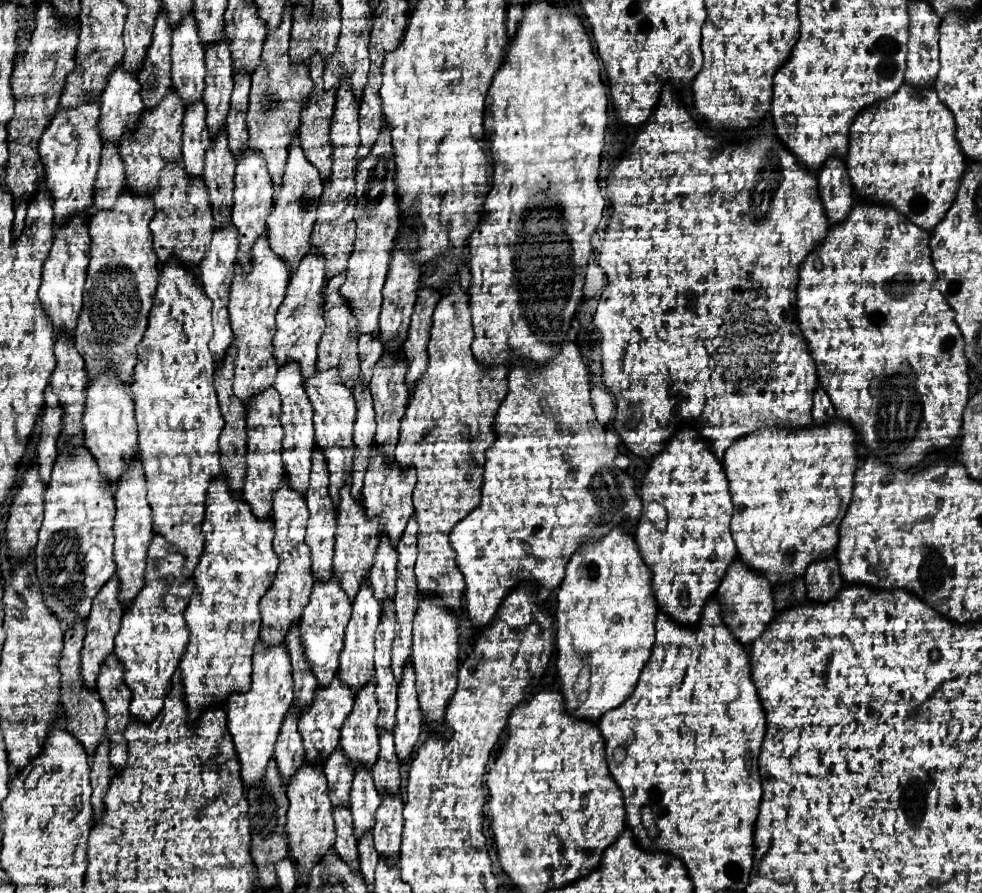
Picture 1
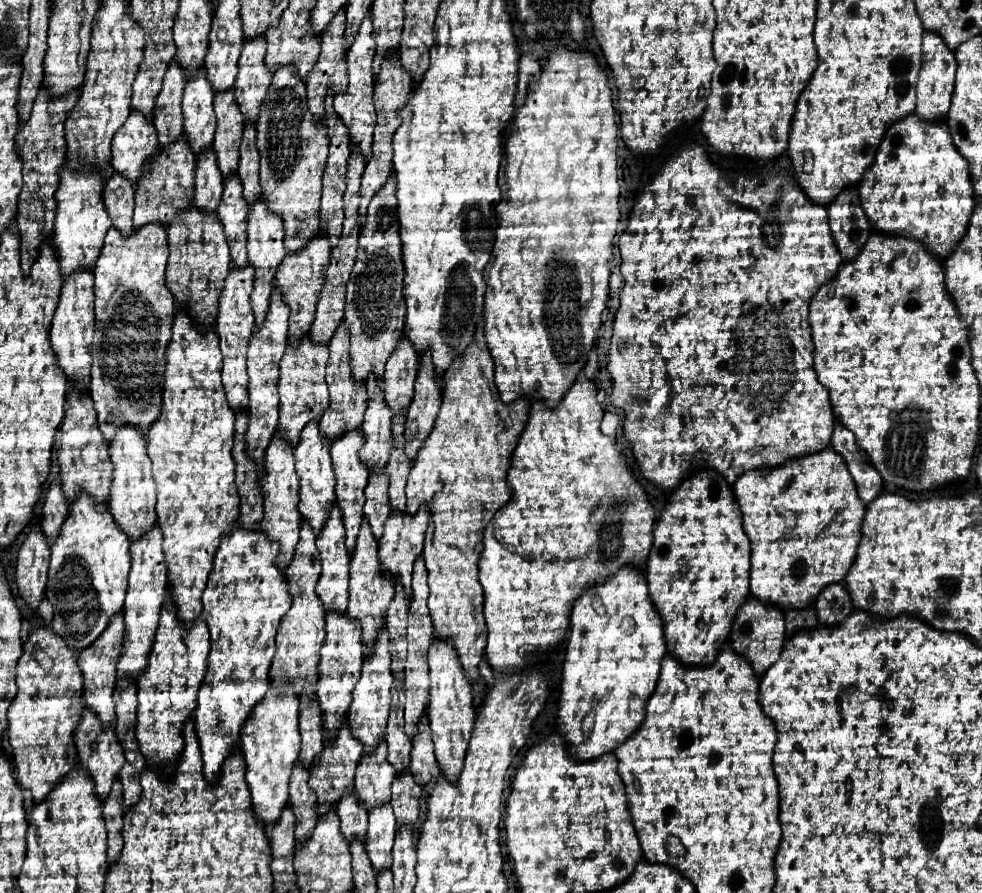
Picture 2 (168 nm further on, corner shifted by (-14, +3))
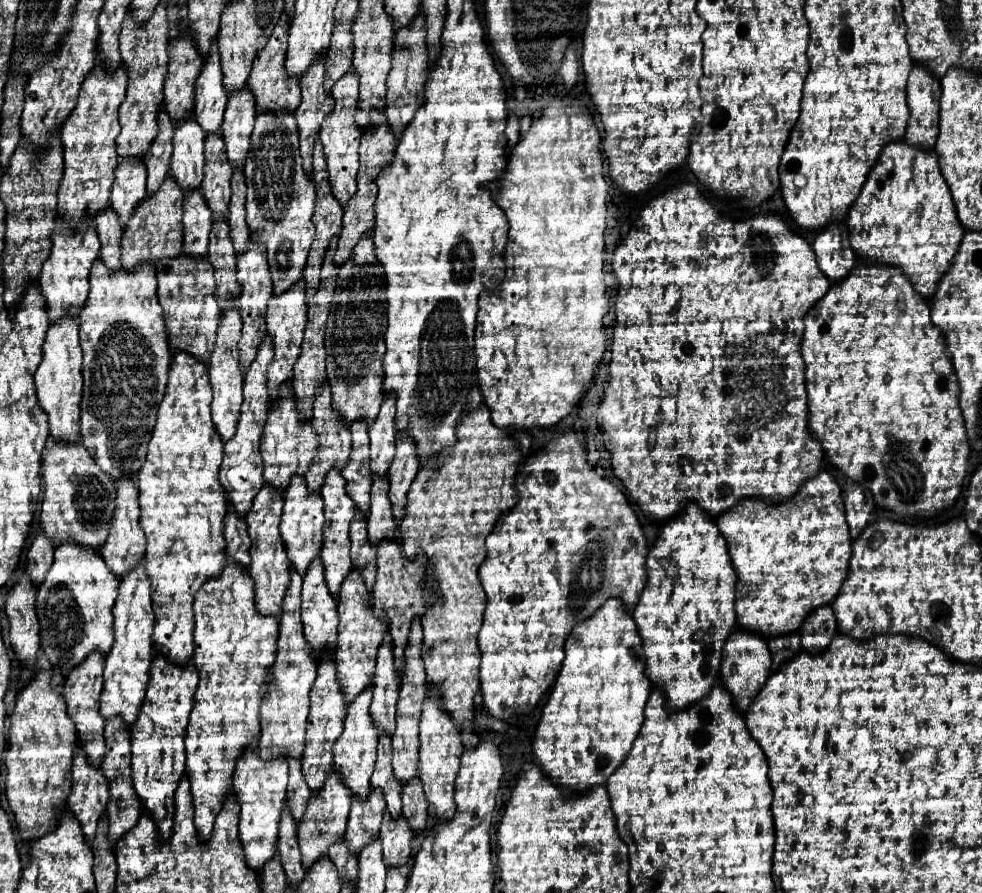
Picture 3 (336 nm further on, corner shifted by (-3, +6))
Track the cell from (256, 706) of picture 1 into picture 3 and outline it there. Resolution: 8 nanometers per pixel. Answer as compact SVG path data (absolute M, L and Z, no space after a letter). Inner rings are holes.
M257 746L247 748L245 754L237 760L235 778L233 778L233 794L241 806L239 840L245 850L247 866L261 874L263 866L275 856L275 850L277 850L279 820L287 800L287 762L283 758L265 762L259 758L257 752L259 752Z

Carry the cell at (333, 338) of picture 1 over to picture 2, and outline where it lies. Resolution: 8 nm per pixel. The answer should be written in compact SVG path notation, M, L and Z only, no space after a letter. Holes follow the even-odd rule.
M340 321L334 337L328 343L328 349L330 349L330 359L326 363L326 383L330 389L330 405L328 405L326 413L322 413L322 417L320 417L320 421L322 421L320 427L322 427L322 433L332 441L338 435L362 425L368 395L366 395L366 383L354 381L354 375L350 369L350 357L348 357L350 355L350 329L346 327L344 321Z

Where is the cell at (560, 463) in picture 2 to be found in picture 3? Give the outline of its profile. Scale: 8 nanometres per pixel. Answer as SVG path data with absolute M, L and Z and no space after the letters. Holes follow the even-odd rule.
M575 430L569 432L557 432L553 436L551 442L547 442L547 446L543 450L539 450L535 456L531 456L515 482L515 490L519 492L519 502L517 506L507 514L501 516L495 530L489 534L487 538L487 558L483 562L483 566L479 568L479 578L483 584L483 590L487 594L487 610L485 610L485 618L483 618L483 626L479 632L479 648L481 648L481 694L483 694L483 704L487 708L487 712L497 718L507 722L513 714L529 714L541 700L541 696L549 690L549 686L553 686L559 670L561 670L561 662L565 658L565 640L567 634L571 634L571 630L587 620L599 606L603 606L603 602L607 602L609 598L621 598L621 602L625 604L625 610L629 614L633 614L635 602L639 602L639 590L643 590L643 586L647 584L647 570L645 570L645 560L647 560L647 542L643 536L643 530L639 526L639 520L631 508L631 504L627 502L625 494L609 480L605 480L595 468L591 468L587 464L587 450L583 444L583 436Z

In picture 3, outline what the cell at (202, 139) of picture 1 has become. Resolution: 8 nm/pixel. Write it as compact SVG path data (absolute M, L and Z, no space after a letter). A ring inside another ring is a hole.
M199 190L185 194L183 204L183 252L189 258L205 258L213 220L207 202Z

